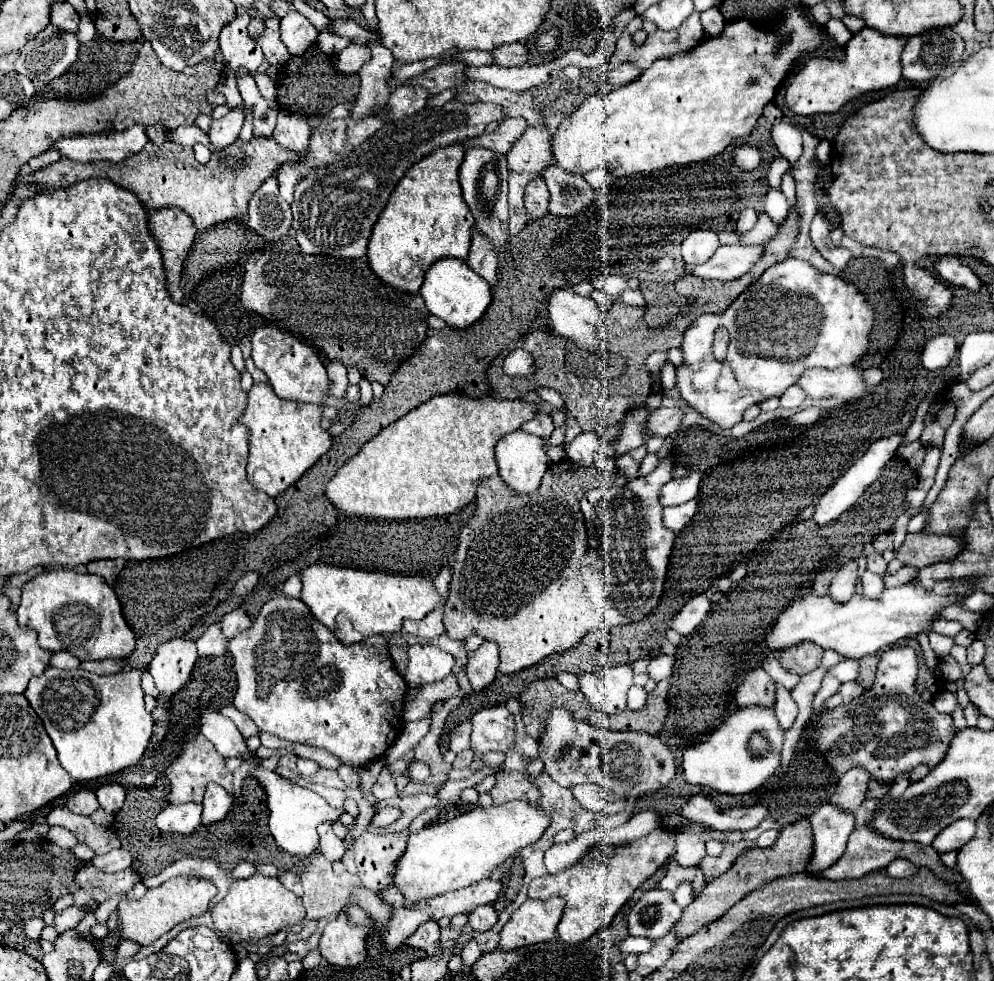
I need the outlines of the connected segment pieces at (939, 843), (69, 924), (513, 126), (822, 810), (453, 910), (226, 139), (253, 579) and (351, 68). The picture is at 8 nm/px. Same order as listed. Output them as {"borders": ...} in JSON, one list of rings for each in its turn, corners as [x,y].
{"borders":[[[[956,820],[954,824],[944,828],[944,832],[940,832],[936,836],[932,846],[940,854],[950,852],[950,850],[960,850],[968,840],[974,838],[974,832],[976,832],[976,822],[974,820]]],[[[70,906],[70,908],[66,908],[64,912],[56,914],[54,928],[58,930],[58,934],[62,934],[62,932],[66,932],[66,930],[76,928],[84,916],[86,916],[86,912],[84,912],[82,906]]],[[[506,118],[494,132],[482,134],[482,136],[472,138],[472,140],[464,140],[464,148],[480,146],[480,148],[488,148],[492,152],[506,154],[510,150],[510,146],[522,136],[524,130],[526,130],[524,118]]],[[[824,804],[810,816],[814,830],[814,854],[808,864],[808,872],[820,872],[832,866],[846,848],[846,840],[854,830],[854,812]]],[[[484,880],[484,882],[478,882],[474,886],[468,886],[468,888],[460,888],[456,892],[446,892],[446,894],[440,894],[440,896],[434,896],[434,898],[428,898],[428,900],[420,900],[420,902],[406,902],[402,898],[402,894],[392,886],[384,892],[384,900],[388,900],[394,910],[392,910],[392,916],[390,916],[390,922],[386,926],[380,924],[380,928],[376,928],[382,936],[382,946],[388,948],[388,950],[396,950],[400,944],[406,942],[406,938],[410,938],[416,928],[428,920],[440,920],[442,916],[448,916],[452,918],[454,914],[470,914],[476,906],[482,906],[482,904],[492,904],[496,898],[498,898],[498,892],[500,892],[502,884],[498,880]]],[[[242,108],[228,112],[220,120],[212,120],[210,130],[208,130],[208,138],[210,138],[212,148],[222,150],[222,148],[234,144],[238,140],[242,122],[244,122],[244,110]]],[[[248,572],[246,576],[242,576],[242,578],[236,582],[234,592],[236,592],[238,596],[246,596],[246,594],[250,594],[250,592],[256,588],[256,584],[258,584],[258,574],[256,574],[256,572]]],[[[350,44],[348,48],[344,48],[342,52],[338,52],[334,56],[334,66],[344,74],[352,74],[352,72],[358,72],[368,60],[370,60],[368,48],[358,46],[358,44]]]]}

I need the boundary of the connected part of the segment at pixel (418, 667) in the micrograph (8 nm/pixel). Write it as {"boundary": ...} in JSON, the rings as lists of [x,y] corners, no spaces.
{"boundary":[[[434,644],[410,646],[408,658],[410,658],[410,662],[408,662],[404,678],[408,680],[408,684],[412,684],[416,688],[446,678],[456,664],[456,658],[452,654],[440,650]]]}

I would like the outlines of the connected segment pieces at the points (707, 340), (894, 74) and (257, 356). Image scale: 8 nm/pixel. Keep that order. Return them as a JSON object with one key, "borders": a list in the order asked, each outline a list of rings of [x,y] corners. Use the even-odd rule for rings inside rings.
{"borders":[[[[786,258],[770,266],[744,294],[740,294],[724,314],[706,314],[696,318],[684,332],[684,364],[676,368],[678,390],[682,400],[702,416],[716,422],[720,428],[732,428],[742,420],[748,406],[758,404],[772,396],[782,396],[788,386],[796,384],[806,368],[838,368],[844,364],[856,364],[870,344],[870,332],[874,326],[874,306],[864,298],[860,290],[840,276],[824,274],[812,264],[796,258]],[[718,326],[728,328],[730,346],[728,356],[722,362],[714,360],[712,338]]],[[[864,28],[846,44],[844,60],[813,57],[790,75],[785,84],[785,100],[790,110],[799,115],[833,113],[847,102],[870,90],[882,90],[898,84],[902,78],[900,54],[906,46],[906,36],[884,36],[874,28]]],[[[270,326],[256,328],[252,334],[252,360],[262,372],[266,372],[278,398],[294,402],[310,402],[318,406],[328,398],[330,378],[326,374],[324,364],[310,346],[296,340],[294,336]]]]}

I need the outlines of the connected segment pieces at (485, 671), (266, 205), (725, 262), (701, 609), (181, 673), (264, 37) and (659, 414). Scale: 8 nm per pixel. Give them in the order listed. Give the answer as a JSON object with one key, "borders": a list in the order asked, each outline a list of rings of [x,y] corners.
{"borders":[[[[486,640],[476,652],[468,654],[466,674],[474,690],[482,690],[496,678],[498,670],[498,644]]],[[[268,178],[250,198],[248,228],[266,240],[274,240],[288,234],[290,224],[290,206],[278,194],[276,178]]],[[[720,246],[712,260],[694,266],[692,274],[700,278],[736,280],[744,276],[758,262],[758,258],[762,258],[762,254],[764,254],[762,246]]],[[[698,594],[674,616],[672,628],[686,638],[706,620],[710,610],[712,610],[712,602],[708,602],[708,598],[704,594]]],[[[174,638],[158,646],[150,662],[150,674],[160,692],[176,694],[188,680],[196,666],[198,652],[192,640]]],[[[270,12],[264,26],[266,26],[264,32],[260,36],[256,36],[256,44],[262,48],[262,52],[270,64],[282,66],[290,58],[290,54],[280,40],[280,18],[274,12]]],[[[656,408],[652,410],[652,416],[648,418],[646,432],[648,436],[668,436],[674,434],[682,424],[684,412],[680,408]]]]}

